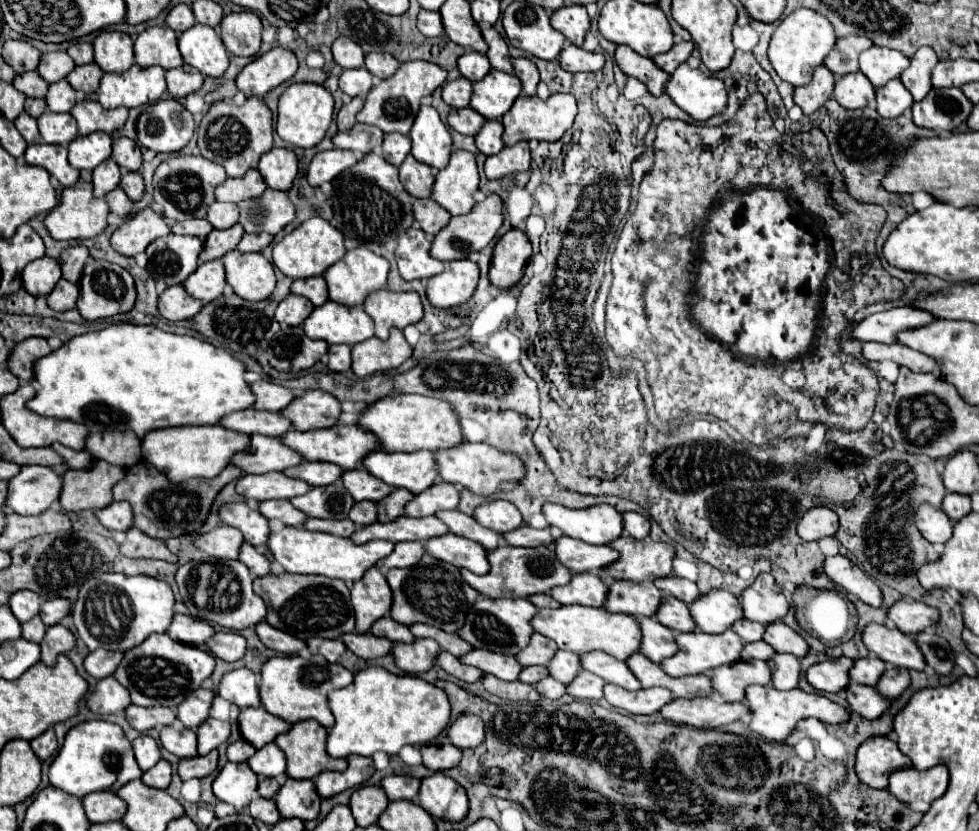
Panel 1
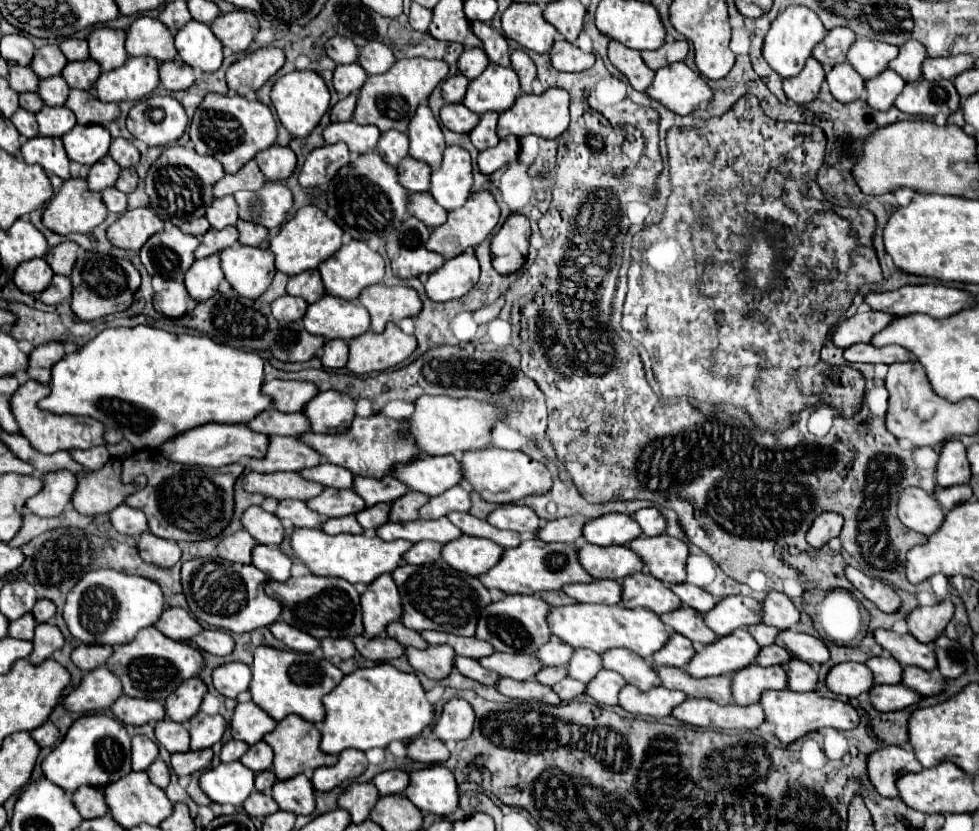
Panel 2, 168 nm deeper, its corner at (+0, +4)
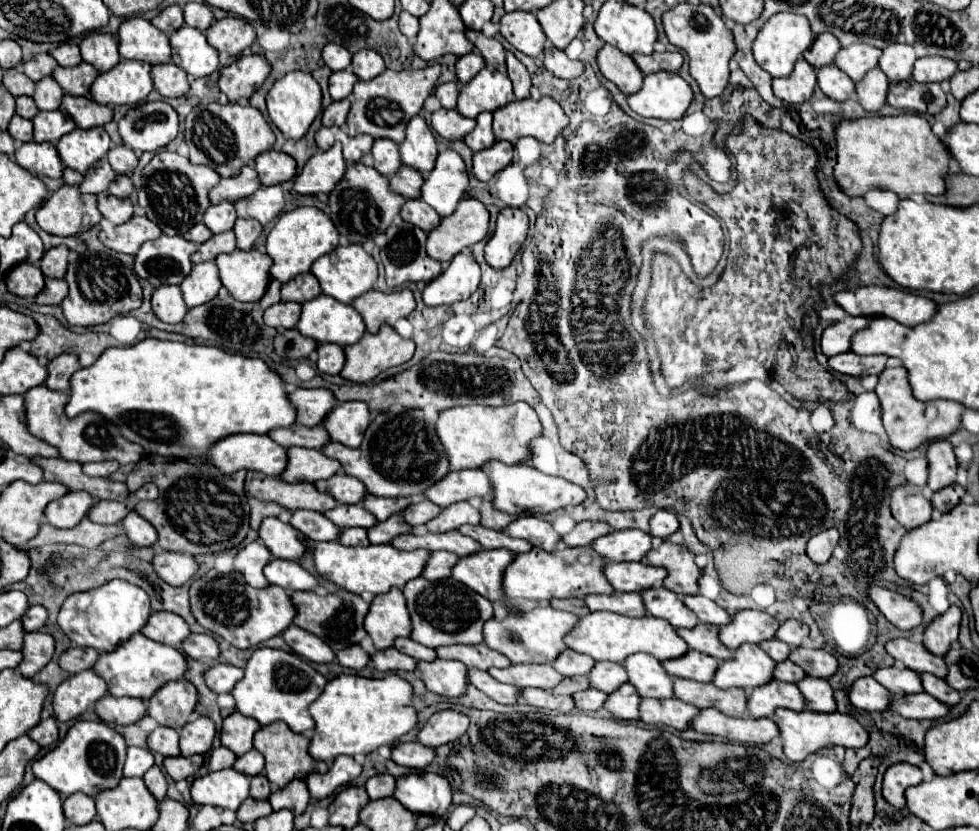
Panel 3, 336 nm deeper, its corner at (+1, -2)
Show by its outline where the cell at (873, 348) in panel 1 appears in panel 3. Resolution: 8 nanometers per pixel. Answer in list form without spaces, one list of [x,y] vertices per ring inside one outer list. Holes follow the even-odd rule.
[[[843,352],[829,358],[829,366],[833,370],[849,376],[881,374],[885,370],[885,362],[887,362],[887,356],[859,356],[853,352]]]

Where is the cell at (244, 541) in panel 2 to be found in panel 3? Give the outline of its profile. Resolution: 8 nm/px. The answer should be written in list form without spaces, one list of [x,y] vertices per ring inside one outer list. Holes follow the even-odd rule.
[[[251,542],[247,544],[237,556],[235,556],[235,570],[241,572],[253,588],[267,588],[269,582],[263,574],[263,568],[267,562],[271,562],[271,552],[263,542]]]

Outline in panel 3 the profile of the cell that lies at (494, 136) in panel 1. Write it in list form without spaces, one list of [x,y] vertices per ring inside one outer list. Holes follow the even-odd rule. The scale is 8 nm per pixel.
[[[481,112],[477,118],[475,118],[477,126],[473,132],[469,132],[463,142],[473,150],[473,152],[479,152],[479,150],[485,150],[485,148],[491,148],[495,144],[495,136],[493,136],[493,130],[491,130],[491,122],[493,122],[493,114],[491,112]]]

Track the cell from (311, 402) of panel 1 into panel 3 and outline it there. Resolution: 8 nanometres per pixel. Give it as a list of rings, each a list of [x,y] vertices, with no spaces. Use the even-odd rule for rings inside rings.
[[[341,402],[329,412],[323,426],[327,428],[333,442],[359,448],[369,422],[371,412],[365,402]]]

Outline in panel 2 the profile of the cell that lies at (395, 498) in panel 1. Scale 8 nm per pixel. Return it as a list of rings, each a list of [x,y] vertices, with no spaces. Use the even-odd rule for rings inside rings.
[[[408,492],[404,498],[398,498],[390,510],[390,522],[406,522],[418,518],[418,508],[428,502],[428,496],[422,492]]]

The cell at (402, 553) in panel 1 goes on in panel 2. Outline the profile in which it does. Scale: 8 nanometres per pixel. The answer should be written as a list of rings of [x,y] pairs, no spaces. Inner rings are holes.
[[[418,542],[412,546],[412,550],[408,550],[408,554],[404,554],[404,562],[406,564],[430,564],[436,562],[440,558],[440,542]]]

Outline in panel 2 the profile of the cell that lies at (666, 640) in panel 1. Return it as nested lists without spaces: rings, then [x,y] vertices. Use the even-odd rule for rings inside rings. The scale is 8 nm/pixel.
[[[672,632],[672,638],[668,638],[666,646],[662,646],[654,656],[654,664],[658,666],[676,666],[676,668],[682,668],[692,656],[694,656],[696,648],[694,644],[684,638],[682,634],[674,634]]]

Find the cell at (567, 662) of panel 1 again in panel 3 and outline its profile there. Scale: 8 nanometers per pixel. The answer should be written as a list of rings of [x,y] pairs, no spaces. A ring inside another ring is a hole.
[[[597,662],[595,668],[589,674],[591,686],[611,694],[615,692],[615,688],[619,688],[621,684],[627,682],[627,670],[623,668],[623,664],[615,664],[615,662]]]

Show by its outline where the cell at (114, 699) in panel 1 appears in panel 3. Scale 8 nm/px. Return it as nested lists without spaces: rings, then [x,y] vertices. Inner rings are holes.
[[[93,670],[73,674],[53,694],[55,718],[61,722],[73,720],[103,696],[107,696],[107,684]]]

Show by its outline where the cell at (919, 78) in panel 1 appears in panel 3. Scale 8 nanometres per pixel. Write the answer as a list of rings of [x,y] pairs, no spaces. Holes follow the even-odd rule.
[[[889,44],[887,48],[883,48],[879,68],[891,82],[901,82],[911,76],[913,62],[915,62],[913,48],[909,48],[907,44]]]

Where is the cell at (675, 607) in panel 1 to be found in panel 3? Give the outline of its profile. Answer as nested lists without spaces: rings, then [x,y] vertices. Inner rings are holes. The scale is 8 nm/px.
[[[697,624],[691,630],[681,628],[679,636],[689,644],[691,650],[699,650],[721,662],[733,658],[733,652],[729,648],[725,648],[723,642],[719,640],[719,628],[713,624]]]

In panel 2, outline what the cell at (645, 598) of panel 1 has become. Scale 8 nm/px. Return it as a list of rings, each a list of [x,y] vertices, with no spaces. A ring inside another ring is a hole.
[[[634,574],[622,580],[622,608],[648,608],[654,614],[664,614],[680,606],[680,598],[658,578],[650,574]]]

